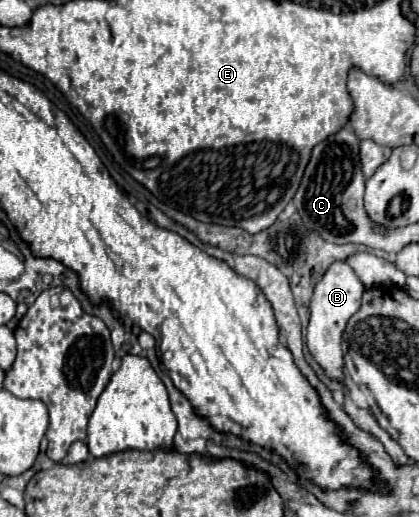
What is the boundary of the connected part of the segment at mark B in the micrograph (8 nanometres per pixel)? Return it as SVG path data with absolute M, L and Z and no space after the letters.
M337 261L327 269L327 273L317 283L313 297L311 297L311 307L309 307L311 319L309 319L309 327L307 327L307 347L313 355L313 359L323 367L325 375L339 383L345 383L341 337L343 337L349 317L361 307L363 291L365 291L365 287L357 279L355 271L345 261Z

